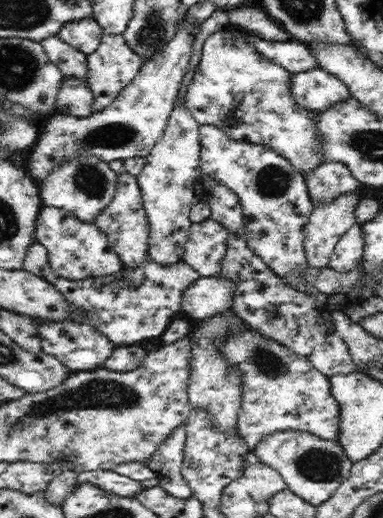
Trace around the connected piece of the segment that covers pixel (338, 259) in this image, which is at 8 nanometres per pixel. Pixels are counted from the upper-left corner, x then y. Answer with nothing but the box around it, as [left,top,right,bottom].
[329,224,365,269]

